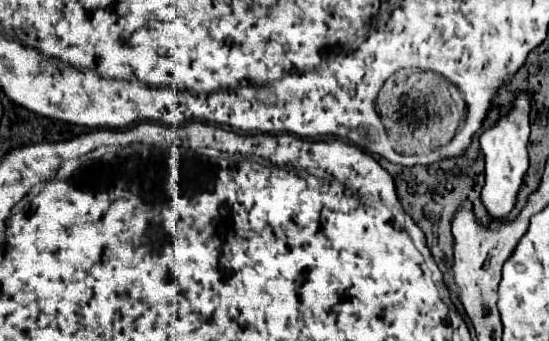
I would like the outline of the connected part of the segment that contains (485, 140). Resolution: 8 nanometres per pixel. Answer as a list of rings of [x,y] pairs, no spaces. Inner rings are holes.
[[[519,90],[513,100],[513,108],[509,114],[499,118],[489,130],[485,130],[479,138],[481,152],[485,156],[485,186],[481,192],[483,204],[493,218],[505,218],[513,206],[523,182],[523,176],[529,168],[527,156],[527,138],[529,138],[529,112],[531,112],[531,94],[527,90]]]

